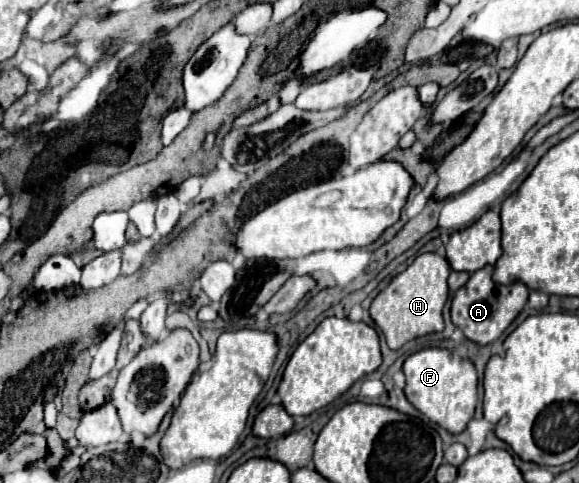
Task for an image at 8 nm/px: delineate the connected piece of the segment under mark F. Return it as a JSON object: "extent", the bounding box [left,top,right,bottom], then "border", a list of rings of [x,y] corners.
{"extent":[403,347,477,433],"border":[[[439,347],[421,349],[405,359],[403,373],[407,379],[405,395],[415,409],[449,433],[461,433],[467,427],[477,405],[477,373],[469,359]]]}

